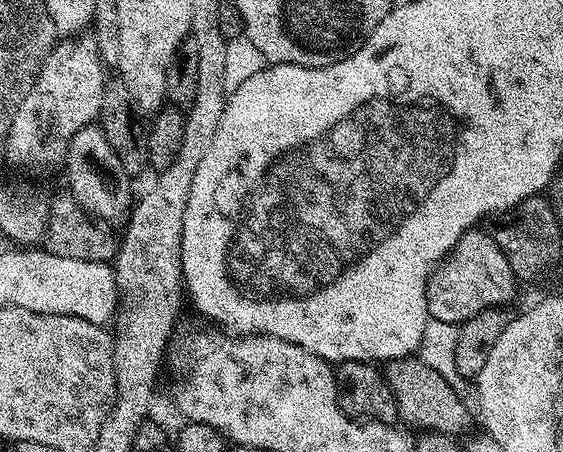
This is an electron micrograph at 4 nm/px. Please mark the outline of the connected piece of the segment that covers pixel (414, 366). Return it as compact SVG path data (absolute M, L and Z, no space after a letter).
M419 357L393 359L386 364L387 384L393 389L395 404L399 410L399 419L409 426L416 427L416 432L435 432L462 436L473 419L473 411L463 404L464 396L435 369L422 362Z

